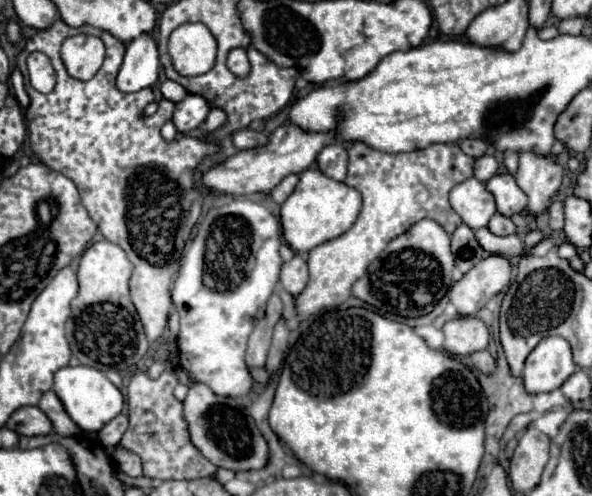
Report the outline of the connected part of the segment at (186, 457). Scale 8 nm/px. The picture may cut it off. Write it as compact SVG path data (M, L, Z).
M164 371L158 379L148 377L148 373L136 373L128 385L128 417L130 427L124 433L120 445L140 455L144 465L144 477L150 479L200 479L212 477L218 467L214 467L196 447L190 443L190 431L182 415L184 403L174 397L174 387L178 385L178 375L174 371Z

